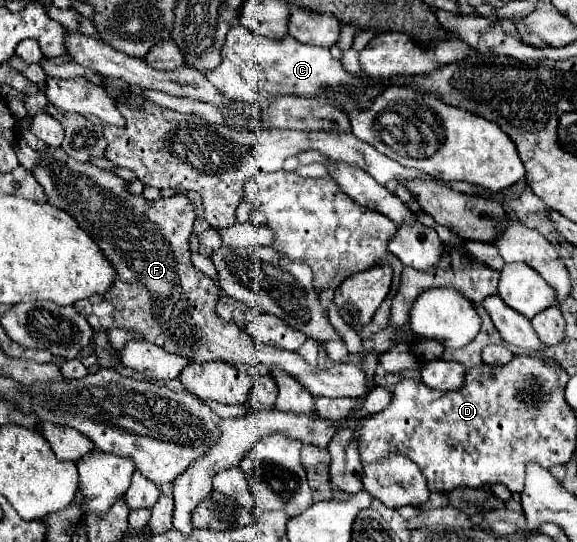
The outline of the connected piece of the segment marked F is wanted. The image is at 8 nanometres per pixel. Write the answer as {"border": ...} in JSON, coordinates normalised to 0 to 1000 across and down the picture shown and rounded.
{"border":[[[107,273],[83,277],[87,280],[69,280],[69,299],[55,310],[59,328],[76,347],[83,376],[121,395],[173,454],[177,469],[201,498],[201,513],[180,546],[163,542],[130,563],[166,613],[194,605],[239,609],[250,627],[267,631],[288,649],[312,653],[329,668],[388,664],[395,672],[451,668],[461,675],[489,675],[499,690],[516,697],[544,734],[603,731],[620,738],[641,723],[638,690],[620,672],[589,668],[562,683],[537,675],[513,649],[451,631],[444,635],[423,605],[388,594],[374,579],[371,557],[381,550],[385,535],[333,491],[326,446],[340,391],[336,376],[319,358],[253,369],[243,358],[222,354],[218,336],[198,317],[166,310],[156,299],[135,299]]]}

